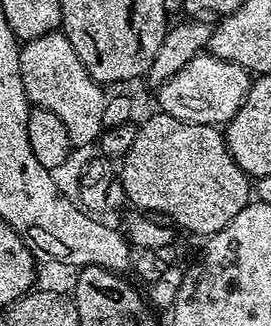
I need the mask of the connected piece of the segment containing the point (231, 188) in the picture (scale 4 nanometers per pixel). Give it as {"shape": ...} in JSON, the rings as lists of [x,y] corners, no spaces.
{"shape":[[[154,112],[145,123],[137,126],[137,135],[135,136],[135,144],[131,144],[131,148],[127,152],[127,156],[120,163],[121,174],[119,181],[125,190],[125,197],[128,205],[133,205],[141,212],[153,212],[158,210],[161,214],[166,214],[169,218],[174,218],[179,225],[185,230],[190,230],[193,234],[202,234],[208,236],[219,232],[223,228],[227,228],[227,224],[231,224],[231,220],[235,220],[235,216],[239,216],[239,212],[243,212],[243,208],[248,206],[251,201],[251,179],[248,174],[243,172],[243,168],[239,168],[239,164],[235,164],[235,160],[231,156],[231,152],[225,143],[224,133],[217,126],[204,126],[203,124],[191,124],[183,120],[175,120],[175,116],[167,116],[160,112]]]}

